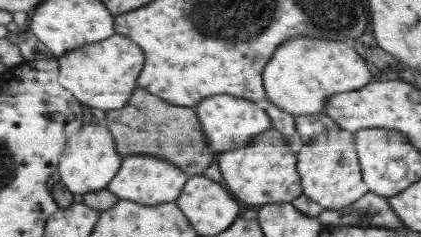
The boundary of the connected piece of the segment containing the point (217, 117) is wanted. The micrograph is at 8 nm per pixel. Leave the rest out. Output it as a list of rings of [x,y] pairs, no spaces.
[[[219,95],[219,97],[207,97],[207,101],[199,103],[199,121],[203,121],[203,133],[211,137],[211,147],[216,153],[234,151],[247,147],[255,136],[261,135],[272,128],[269,114],[261,107],[251,103],[248,98],[239,99],[232,95]]]

